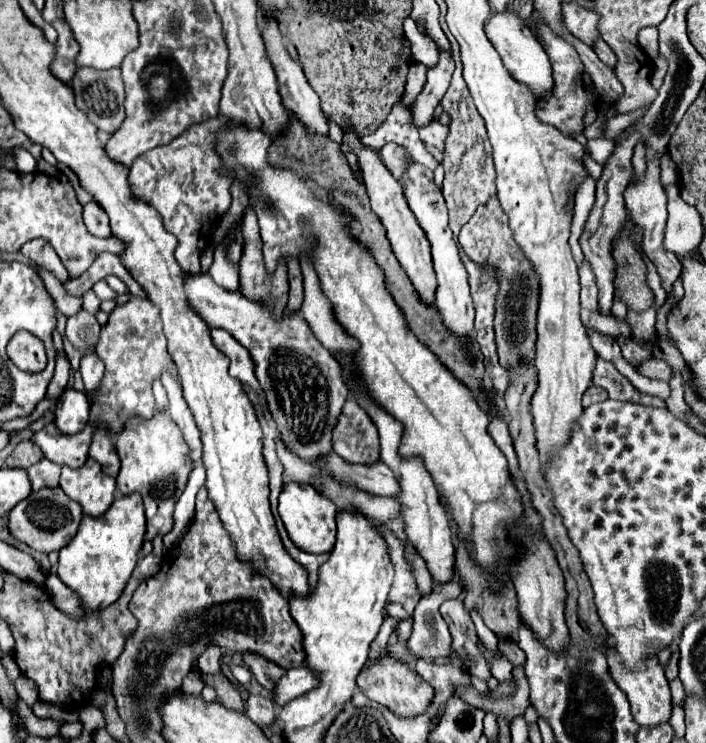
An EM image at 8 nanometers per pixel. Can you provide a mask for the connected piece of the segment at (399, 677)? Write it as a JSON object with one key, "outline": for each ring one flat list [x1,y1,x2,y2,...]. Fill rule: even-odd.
{"outline":[[389,650,385,652,385,656,375,660,369,668,361,670,361,674,357,676,357,686,369,700,379,702,387,706,393,714,405,716,405,718,425,712,425,708,431,704,431,698,433,698,433,688,417,674,417,670,397,660]]}

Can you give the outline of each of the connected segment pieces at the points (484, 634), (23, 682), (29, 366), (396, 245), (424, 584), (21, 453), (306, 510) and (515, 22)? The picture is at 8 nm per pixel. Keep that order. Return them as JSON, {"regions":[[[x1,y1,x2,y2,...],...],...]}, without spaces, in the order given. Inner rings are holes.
{"regions":[[[471,612,471,618,473,618,473,624,477,628,477,636,483,640,483,644,489,650,497,650,497,636,483,624,483,618,479,616,479,612]],[[19,676,19,678,17,678,15,690,17,690,19,698,25,700,27,704,35,704,35,700,39,698,39,696,37,696,37,688,31,686,31,680,29,680,27,676]],[[21,330,7,344,7,356,15,362,15,366,23,372,41,372,47,364,45,346,33,334]],[[347,130,343,134,343,142,353,146,361,168,363,168,363,182,367,188,367,194,371,198,371,206,375,210,375,214,381,218,385,230,387,230,387,238,391,242,391,248,399,260,399,264,403,266,403,270,407,272,411,284,415,286,415,290,419,292,419,298,425,304,435,306,435,288,437,288,437,278,435,278,435,270,433,270,433,260,431,260,431,244,427,242,427,236,423,232,423,228,419,228,419,222,415,220,405,196,403,196,403,186,399,180,393,178,393,174,385,168,385,164,379,160,379,156,369,150,367,146,361,144,359,136,355,136,355,132]],[[408,545,406,547,405,557,412,563,417,584,423,594,426,594,432,588,432,577,427,570,426,563,416,550]],[[23,440,17,444,17,448,11,452,11,456,5,460,5,466,9,468,29,468,35,462,39,462,43,458,41,450,31,442,31,440]],[[287,482,279,494,279,516,289,532,289,538,305,552,313,552,313,554,331,552,331,548,335,546,335,540,337,540,335,538,335,534,337,534,335,514,337,514,335,504,331,504,331,500,321,496,309,484]],[[505,8,503,12,495,12,485,22,485,32,487,32,491,44,501,54,505,66,509,68,509,72,513,74,515,80,529,84,535,98,537,96,547,96,547,92,551,92,553,78,551,78,551,64,549,64,547,52,543,50,543,46,539,44,539,40,531,32,531,28,527,26,527,20,519,18,511,8]]]}

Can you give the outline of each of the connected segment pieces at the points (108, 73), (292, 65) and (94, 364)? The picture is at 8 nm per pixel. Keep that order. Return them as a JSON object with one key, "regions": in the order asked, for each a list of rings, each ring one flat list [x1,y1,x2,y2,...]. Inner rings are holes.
{"regions":[[[79,68,71,88,75,90,75,100,77,100,77,108,83,110,87,114,87,118,103,132,117,132,117,128,121,128,123,120,125,120,125,88,123,88,123,80,121,80,121,70,119,68,111,68,111,70,95,70,95,68]],[[261,16,261,26,263,26,263,40,265,40,265,46,267,46,267,54,269,54,269,60,273,62,273,68,275,68,275,74,277,74,277,82,279,82,279,94,283,98,283,106,287,110,293,112,295,118,299,118,299,122,303,124,303,128,313,134,313,136,327,136,329,134,329,126,327,126,327,118,319,106,319,96,315,94,315,90,309,86,309,82,305,80,305,74,301,70,301,64,291,60,291,56,287,54,285,46,283,46,283,36,275,24,275,20,267,20,267,16,263,18]],[[89,352,81,358,81,368,79,368,83,382,85,382,85,392,91,396,97,392,101,380,103,380,103,362,99,360,99,356,95,352]]]}

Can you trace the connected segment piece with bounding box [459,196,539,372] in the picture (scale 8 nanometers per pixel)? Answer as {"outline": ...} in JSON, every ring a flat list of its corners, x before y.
{"outline":[[497,196,487,200,485,206,479,206,471,220,461,228,459,234,459,244,463,246,465,254,477,264,477,266,491,266,497,272,497,282,499,290,495,296,495,336,497,336,497,352,499,352,499,362,505,370,513,372,517,364,533,364,535,360,535,340,537,340,537,302,539,302,539,278,535,276,531,262,515,248,515,242,511,240,511,228,507,224,507,214,503,208,499,208]]}

